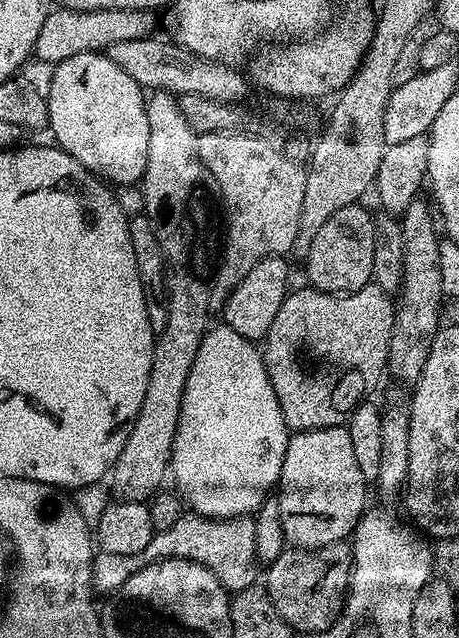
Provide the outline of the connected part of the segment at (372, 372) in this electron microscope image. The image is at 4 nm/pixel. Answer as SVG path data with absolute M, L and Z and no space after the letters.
M309 285L303 288L287 294L264 340L266 372L291 432L340 427L349 420L359 403L369 396L366 394L381 381L382 371L384 375L387 370L396 310L392 295L375 285L349 291L347 295L329 295Z

